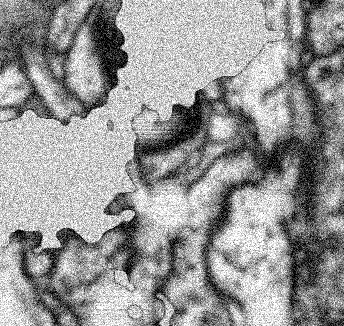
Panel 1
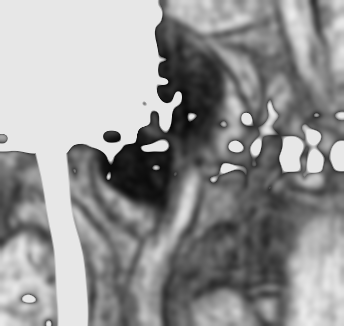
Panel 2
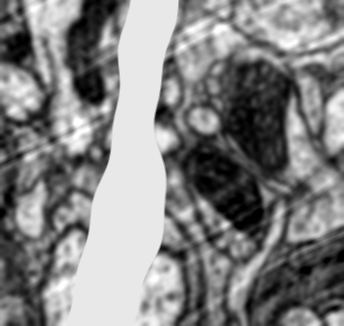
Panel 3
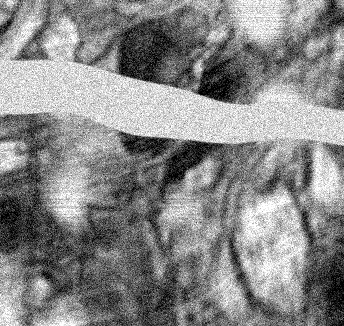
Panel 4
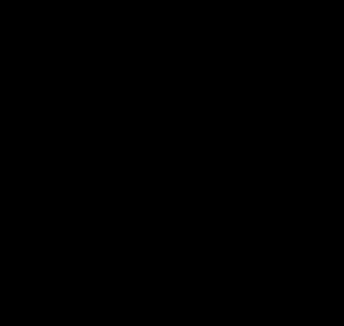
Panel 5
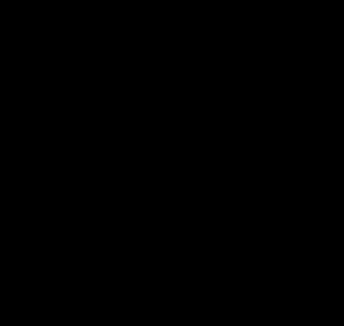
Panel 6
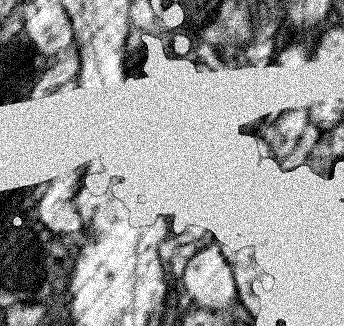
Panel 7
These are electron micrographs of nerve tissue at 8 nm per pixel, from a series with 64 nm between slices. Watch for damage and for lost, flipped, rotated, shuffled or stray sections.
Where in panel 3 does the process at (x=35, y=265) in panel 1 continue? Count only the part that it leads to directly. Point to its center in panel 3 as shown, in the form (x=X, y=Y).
(x=338, y=324)

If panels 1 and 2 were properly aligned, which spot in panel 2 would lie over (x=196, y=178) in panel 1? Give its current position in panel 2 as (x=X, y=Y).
(x=100, y=226)

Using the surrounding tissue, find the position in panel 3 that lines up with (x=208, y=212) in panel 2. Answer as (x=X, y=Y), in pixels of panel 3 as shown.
(x=295, y=231)

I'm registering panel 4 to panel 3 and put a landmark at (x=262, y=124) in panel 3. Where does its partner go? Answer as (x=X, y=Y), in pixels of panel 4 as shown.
(x=146, y=67)

